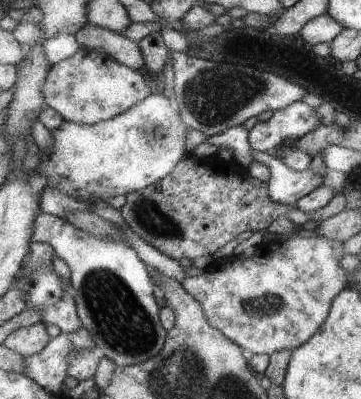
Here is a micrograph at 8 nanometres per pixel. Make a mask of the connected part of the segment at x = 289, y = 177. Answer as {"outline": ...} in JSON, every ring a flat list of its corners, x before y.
{"outline":[[254,151,254,160,267,166,270,170,268,190,274,203,293,205,320,187,327,171,316,173,312,167,307,171,294,171,282,159,272,157,271,153]]}

